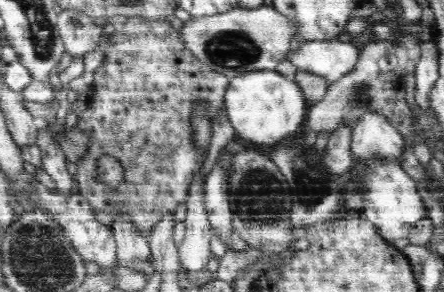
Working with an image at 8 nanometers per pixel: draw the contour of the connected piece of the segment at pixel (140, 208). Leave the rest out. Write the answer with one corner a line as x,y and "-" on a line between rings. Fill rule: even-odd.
141,17
128,18
127,23
119,29
123,31
111,37
109,45
105,47
105,57
101,57
105,59
105,63
93,75
93,95
88,97
86,109
77,114
76,129
87,134
89,145
83,159
79,159
74,179
77,183
76,191
91,204
99,223
111,227
119,217
129,217
135,224
135,229
147,237
163,217
176,214
179,203
186,201
194,173
201,169
205,161
203,149
195,144
191,129
191,105
203,93
205,97
201,99
205,99
209,109
215,109
217,115
217,107
221,109
221,105
224,105
224,95
229,88
230,80
221,72
212,71
208,65
188,51
180,39
180,33
165,18
151,21
-
103,155
114,157
123,166
123,181
115,187
105,184
95,172
97,161

